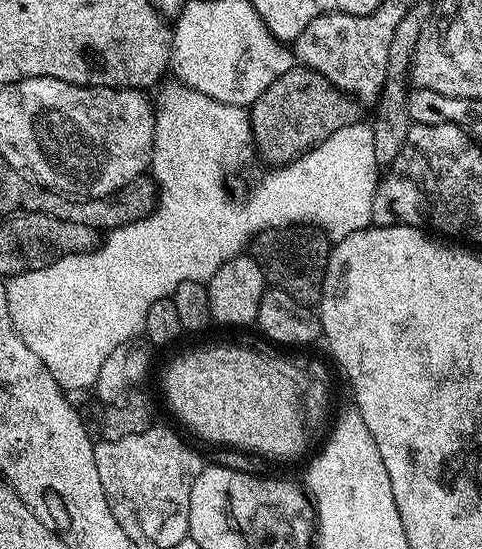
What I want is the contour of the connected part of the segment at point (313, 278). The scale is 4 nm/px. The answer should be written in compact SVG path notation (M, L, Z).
M292 225L274 227L255 236L249 244L249 254L263 270L263 278L276 291L289 293L299 303L318 304L323 292L323 278L331 256L332 244L317 227Z

